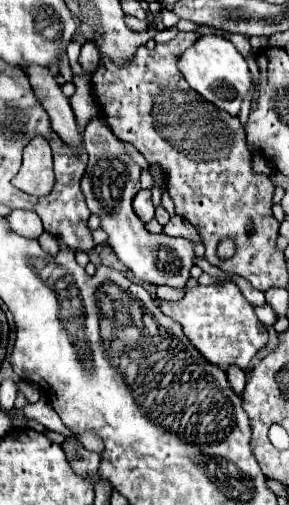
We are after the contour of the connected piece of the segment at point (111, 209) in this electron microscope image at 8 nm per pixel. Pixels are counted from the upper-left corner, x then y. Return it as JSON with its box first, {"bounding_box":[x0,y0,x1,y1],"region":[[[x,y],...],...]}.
{"bounding_box":[82,116,194,288],"region":[[[98,116],[92,118],[92,122],[84,130],[84,148],[88,152],[88,166],[82,176],[82,194],[86,196],[88,210],[96,216],[100,216],[100,228],[108,234],[106,246],[118,256],[118,260],[134,274],[134,278],[154,284],[154,286],[170,286],[170,288],[184,288],[190,280],[190,268],[194,266],[194,242],[188,238],[174,238],[168,234],[150,234],[144,226],[144,222],[136,216],[132,210],[132,198],[140,190],[140,166],[130,160],[128,154],[124,154],[120,140],[98,120]]]}

